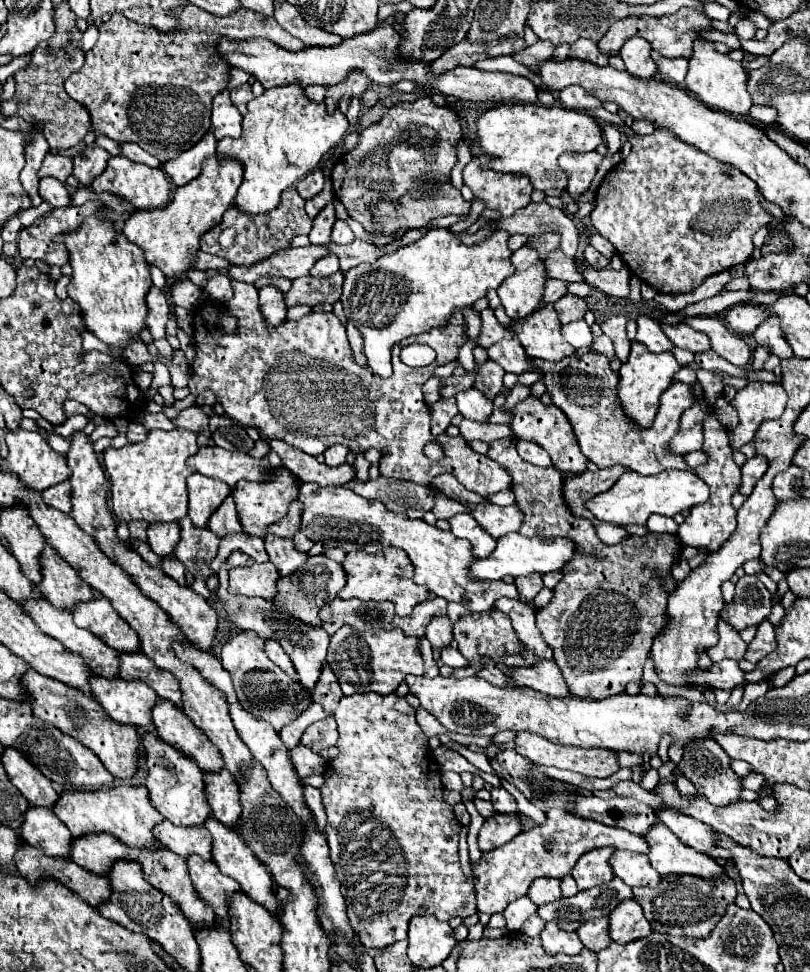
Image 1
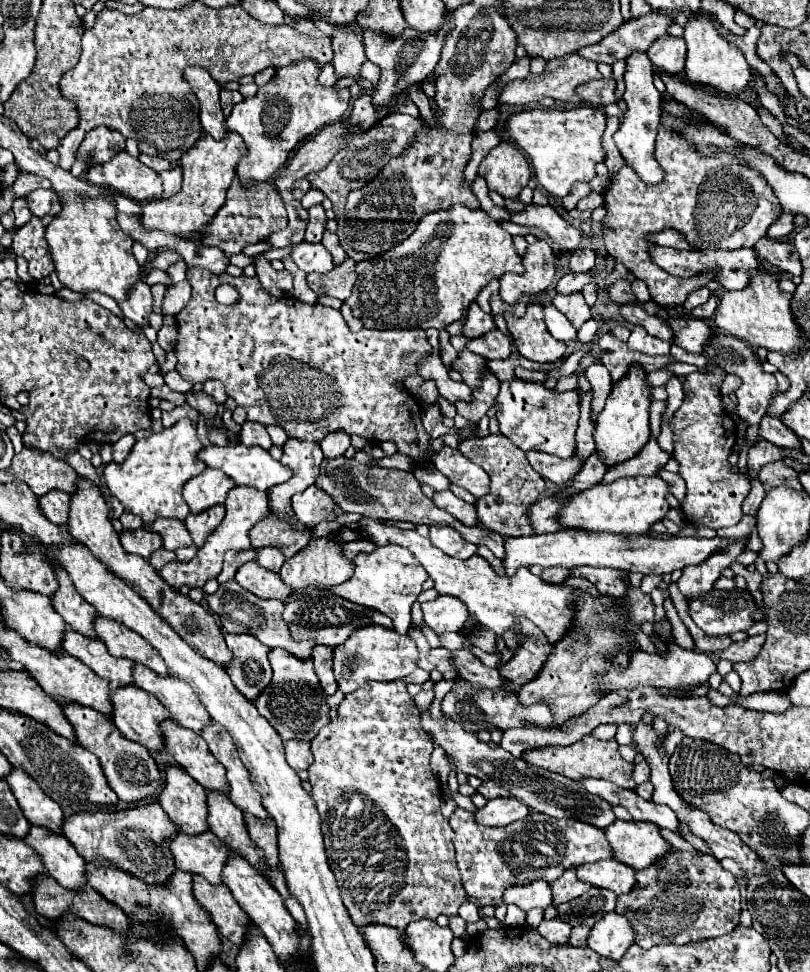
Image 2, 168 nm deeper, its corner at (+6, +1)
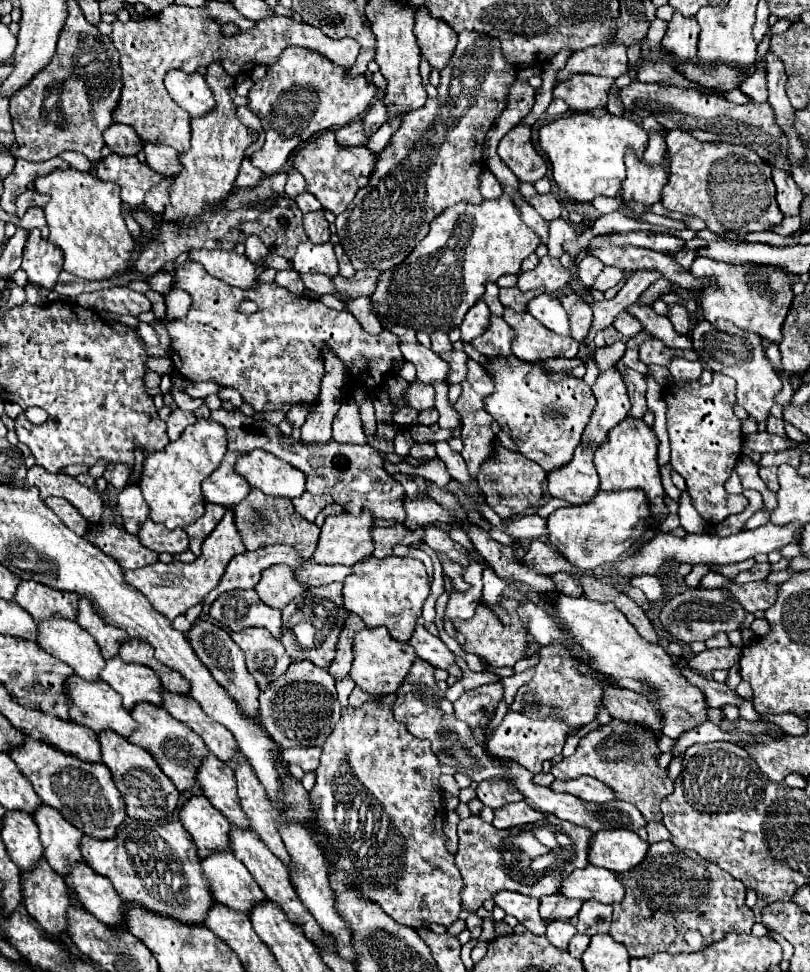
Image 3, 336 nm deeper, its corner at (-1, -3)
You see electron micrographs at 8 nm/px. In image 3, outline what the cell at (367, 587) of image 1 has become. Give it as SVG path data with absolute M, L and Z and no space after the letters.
M369 556L365 562L355 564L353 574L347 576L343 582L345 608L361 616L369 628L387 626L389 634L399 642L407 642L411 638L427 596L429 596L427 572L423 562L415 558L389 556L385 560L377 560Z

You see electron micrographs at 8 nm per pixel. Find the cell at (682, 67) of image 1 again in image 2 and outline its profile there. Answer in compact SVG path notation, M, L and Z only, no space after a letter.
M666 36L656 40L650 50L646 52L650 62L664 74L670 76L680 76L684 70L684 60L686 60L686 44L682 38Z

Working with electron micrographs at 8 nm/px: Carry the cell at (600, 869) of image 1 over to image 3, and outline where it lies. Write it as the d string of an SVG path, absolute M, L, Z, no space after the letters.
M551 894L551 896L543 896L541 898L541 906L539 906L539 914L543 920L557 920L557 918L573 918L579 908L581 908L581 900L567 900L563 896Z

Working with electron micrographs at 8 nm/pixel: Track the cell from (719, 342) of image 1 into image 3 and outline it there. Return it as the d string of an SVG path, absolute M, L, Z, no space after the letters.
M631 304L627 308L627 312L631 316L635 316L635 320L641 322L643 330L647 330L651 336L663 340L669 348L683 348L683 350L691 350L691 340L689 336L679 336L675 330L673 330L673 324L669 318L665 316L659 316L655 314L655 310L649 306L649 304Z

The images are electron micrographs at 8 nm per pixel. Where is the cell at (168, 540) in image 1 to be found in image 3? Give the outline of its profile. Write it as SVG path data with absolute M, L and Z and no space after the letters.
M99 524L87 532L87 540L95 544L101 552L111 556L123 570L137 570L147 564L157 562L157 552L145 548L137 536L125 532L123 528L111 524Z

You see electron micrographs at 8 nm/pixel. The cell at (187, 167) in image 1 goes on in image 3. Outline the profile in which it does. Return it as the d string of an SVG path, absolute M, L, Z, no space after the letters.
M165 178L155 188L151 188L151 192L147 192L147 198L143 200L143 208L147 208L147 212L151 212L151 214L161 216L163 208L167 206L167 200L169 200L169 196L167 196L169 186L171 186L171 182Z

